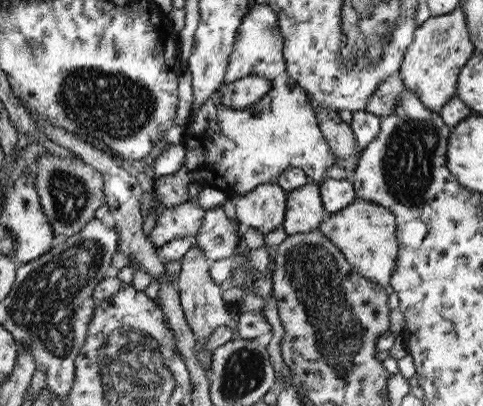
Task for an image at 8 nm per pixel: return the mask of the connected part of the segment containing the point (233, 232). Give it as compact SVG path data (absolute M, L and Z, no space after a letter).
M218 206L205 211L201 231L195 236L196 246L205 252L211 262L229 258L237 252L240 224L232 219L227 207Z

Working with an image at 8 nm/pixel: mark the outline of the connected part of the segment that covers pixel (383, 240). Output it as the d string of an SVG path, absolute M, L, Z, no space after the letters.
M358 199L343 211L334 213L329 220L320 224L321 234L328 237L345 255L345 260L362 277L378 281L386 287L397 267L398 242L396 222L392 212L374 201Z

